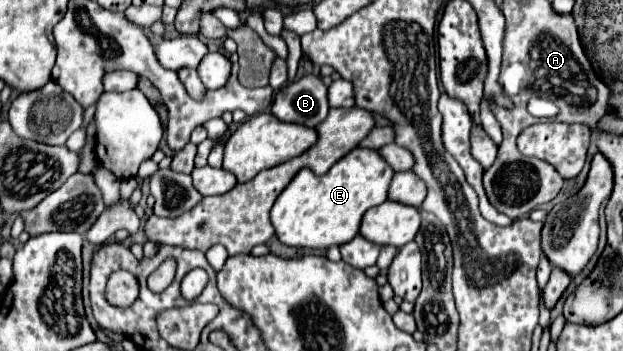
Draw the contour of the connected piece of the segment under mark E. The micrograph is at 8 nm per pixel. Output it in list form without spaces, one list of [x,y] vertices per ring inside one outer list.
[[[354,148],[324,176],[314,176],[308,168],[304,168],[276,198],[270,210],[270,222],[276,230],[276,238],[284,246],[308,250],[328,250],[330,246],[350,242],[358,234],[364,212],[388,198],[392,176],[394,170],[384,164],[384,158],[380,158],[376,150],[364,148]]]

